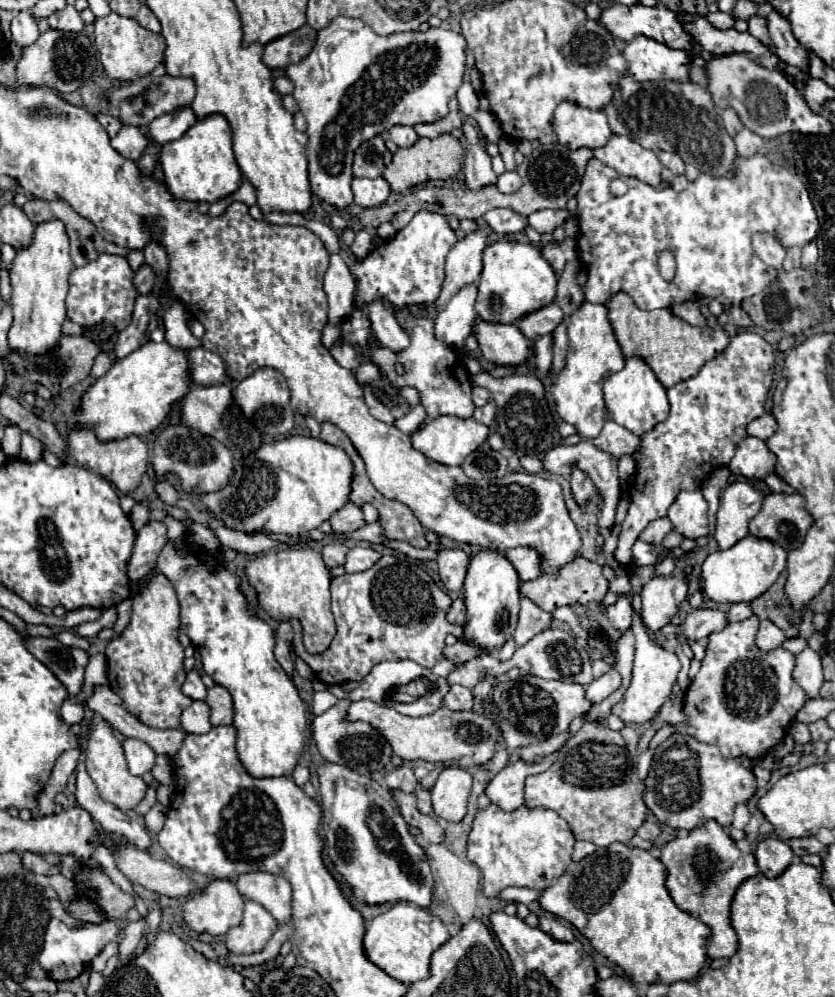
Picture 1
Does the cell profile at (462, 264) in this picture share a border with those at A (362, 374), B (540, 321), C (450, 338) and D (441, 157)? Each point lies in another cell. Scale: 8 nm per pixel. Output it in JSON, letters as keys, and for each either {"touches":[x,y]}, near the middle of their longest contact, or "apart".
{"A":"apart","B":"apart","C":{"touches":[456,293]},"D":"apart"}

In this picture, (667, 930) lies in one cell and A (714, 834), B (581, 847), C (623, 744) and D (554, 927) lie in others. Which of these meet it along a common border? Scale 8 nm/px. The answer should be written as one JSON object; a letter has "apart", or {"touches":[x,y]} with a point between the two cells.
{"A":{"touches":[683,910]},"B":{"touches":[585,856]},"C":{"touches":[614,842]},"D":{"touches":[560,919]}}

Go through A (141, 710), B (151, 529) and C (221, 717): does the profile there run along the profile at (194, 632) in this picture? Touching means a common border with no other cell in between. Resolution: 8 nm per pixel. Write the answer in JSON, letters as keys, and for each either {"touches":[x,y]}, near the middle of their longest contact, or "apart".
{"A":{"touches":[176,596]},"B":{"touches":[158,557]},"C":{"touches":[232,700]}}

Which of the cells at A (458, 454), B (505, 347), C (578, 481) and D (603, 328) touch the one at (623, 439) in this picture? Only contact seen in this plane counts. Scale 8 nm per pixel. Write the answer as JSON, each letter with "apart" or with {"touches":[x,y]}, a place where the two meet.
{"A":"apart","B":"apart","C":"apart","D":{"touches":[601,429]}}

